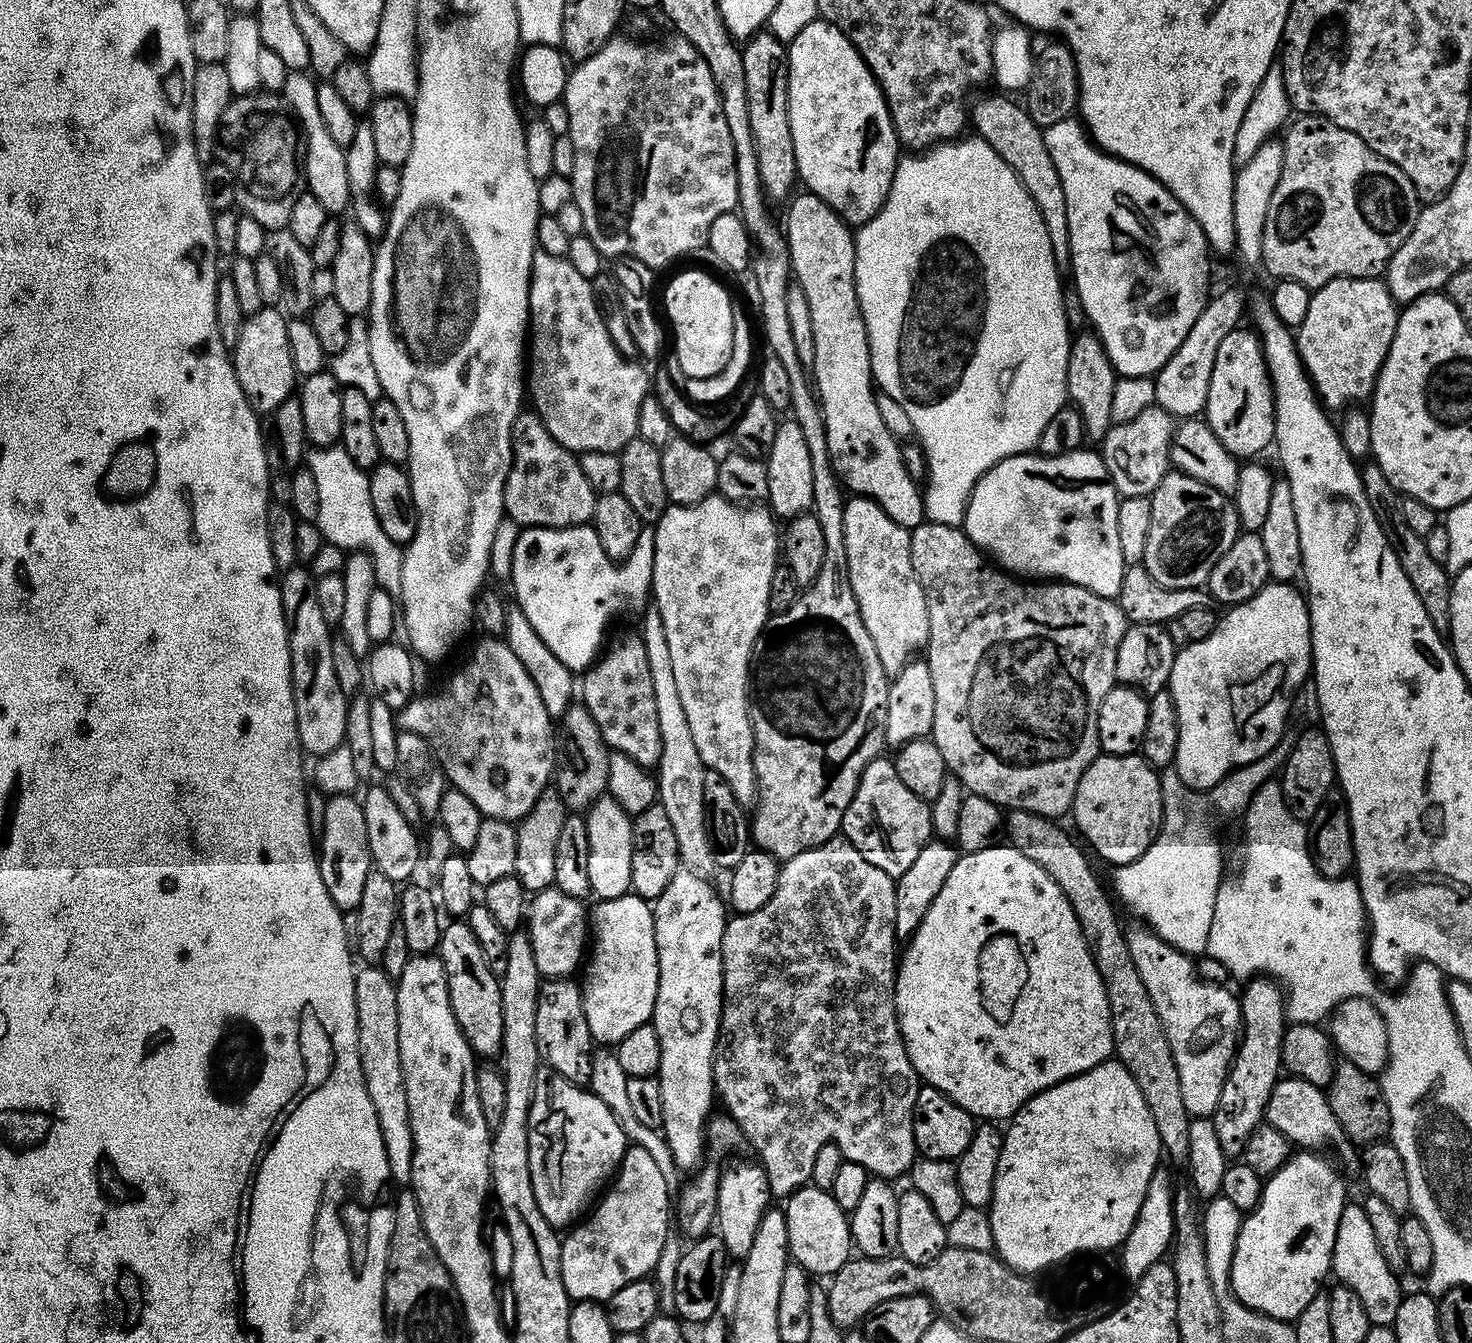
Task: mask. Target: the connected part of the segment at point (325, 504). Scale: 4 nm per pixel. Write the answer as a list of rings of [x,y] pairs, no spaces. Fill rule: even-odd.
[[[339,446],[313,447],[307,453],[306,466],[310,470],[310,474],[314,474],[318,485],[318,518],[315,522],[322,530],[325,541],[348,552],[367,552],[370,562],[374,562],[377,585],[393,594],[399,593],[404,553],[401,545],[395,544],[390,538],[386,538],[386,530],[382,530],[382,526],[378,526],[378,514],[374,514],[374,502],[370,502],[368,472],[359,468],[354,462],[354,458],[350,458],[350,454],[346,454],[346,450]]]

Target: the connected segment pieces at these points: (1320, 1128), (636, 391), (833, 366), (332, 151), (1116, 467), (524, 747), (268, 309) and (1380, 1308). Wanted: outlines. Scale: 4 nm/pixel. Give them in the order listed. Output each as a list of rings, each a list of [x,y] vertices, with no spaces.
[[[1280,1079],[1270,1094],[1270,1102],[1266,1109],[1266,1123],[1281,1132],[1287,1138],[1289,1145],[1300,1150],[1324,1150],[1320,1148],[1326,1147],[1327,1144],[1344,1144],[1340,1148],[1339,1163],[1341,1165],[1344,1163],[1348,1168],[1361,1167],[1361,1157],[1357,1149],[1349,1143],[1348,1135],[1342,1130],[1342,1126],[1338,1126],[1338,1118],[1334,1118],[1334,1110],[1330,1110],[1328,1093],[1323,1088],[1305,1080]]]
[[[536,251],[532,259],[532,281],[528,291],[528,322],[530,325],[530,339],[526,344],[526,392],[530,400],[532,396],[531,407],[542,418],[546,430],[550,430],[550,434],[554,434],[554,438],[562,446],[566,446],[570,451],[577,454],[589,452],[590,450],[606,450],[607,452],[619,453],[620,449],[626,446],[626,442],[637,439],[638,410],[642,410],[642,402],[650,394],[650,376],[649,373],[647,376],[638,365],[632,364],[636,362],[633,362],[627,356],[623,356],[614,346],[614,342],[606,330],[604,312],[598,303],[593,281],[582,278],[582,274],[578,274],[578,270],[574,270],[574,266],[570,266],[570,262],[565,257]]]
[[[807,190],[801,193],[801,196],[793,195],[787,205],[789,208],[786,235],[792,259],[792,275],[795,283],[802,286],[802,294],[806,294],[806,302],[810,306],[810,323],[814,329],[814,362],[810,365],[810,376],[814,381],[814,391],[822,405],[828,457],[836,472],[837,480],[849,493],[867,496],[878,506],[882,506],[882,510],[886,510],[886,514],[890,514],[894,522],[911,530],[916,525],[925,523],[924,497],[921,485],[912,480],[910,474],[906,474],[906,466],[902,466],[901,441],[892,436],[882,422],[881,415],[878,414],[877,389],[872,379],[870,346],[856,293],[854,232],[833,208],[826,206],[826,202],[822,202],[822,198],[818,198],[813,192]]]
[[[289,71],[286,86],[282,93],[284,101],[292,107],[292,114],[298,121],[302,133],[302,180],[306,191],[314,194],[322,206],[326,206],[329,214],[340,214],[349,207],[352,200],[350,178],[346,174],[346,154],[344,148],[334,142],[334,137],[326,130],[322,122],[322,114],[318,111],[317,81],[307,71]]]
[[[1157,406],[1142,410],[1132,421],[1124,423],[1113,423],[1099,445],[1098,451],[1104,457],[1108,479],[1116,487],[1121,497],[1126,496],[1147,496],[1151,497],[1152,492],[1162,482],[1164,475],[1170,471],[1168,451],[1172,445],[1172,435],[1176,432],[1177,421],[1166,410]]]
[[[481,639],[473,646],[472,653],[465,658],[464,665],[437,692],[432,692],[429,696],[417,694],[412,697],[412,701],[405,708],[399,709],[398,724],[403,731],[413,732],[428,740],[428,745],[432,747],[433,752],[440,759],[440,765],[444,768],[447,783],[451,787],[457,788],[462,794],[466,794],[466,798],[470,798],[470,802],[474,802],[474,806],[478,806],[481,814],[485,817],[493,816],[499,820],[518,822],[532,809],[534,802],[538,802],[538,798],[543,794],[544,789],[549,787],[550,781],[553,779],[558,759],[558,732],[554,727],[554,717],[548,713],[546,706],[542,706],[542,694],[538,694],[538,686],[534,686],[530,674],[526,674],[526,666],[522,666],[518,654],[514,654],[514,650],[510,650],[510,646],[503,639]]]
[[[265,306],[245,319],[236,347],[231,349],[238,386],[242,386],[242,394],[248,400],[248,405],[258,414],[274,410],[274,406],[289,399],[297,387],[298,377],[294,370],[294,358],[290,358],[287,329],[285,313],[279,307]]]
[[[1345,1203],[1342,1218],[1338,1218],[1338,1234],[1334,1238],[1334,1254],[1332,1255],[1332,1272],[1339,1283],[1344,1284],[1358,1299],[1366,1310],[1366,1318],[1370,1318],[1373,1326],[1392,1326],[1398,1318],[1398,1306],[1402,1299],[1397,1273],[1382,1258],[1382,1250],[1378,1250],[1378,1242],[1374,1238],[1374,1229],[1366,1218],[1363,1203]]]

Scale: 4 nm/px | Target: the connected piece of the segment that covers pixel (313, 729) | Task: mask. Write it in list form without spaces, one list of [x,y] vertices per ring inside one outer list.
[[[307,567],[289,568],[279,577],[280,601],[284,604],[284,619],[288,622],[288,649],[292,655],[292,693],[296,707],[296,729],[301,749],[312,758],[330,754],[345,743],[349,697],[338,686],[334,674],[334,658],[330,646],[333,629],[322,618],[322,609],[314,591],[314,577]]]

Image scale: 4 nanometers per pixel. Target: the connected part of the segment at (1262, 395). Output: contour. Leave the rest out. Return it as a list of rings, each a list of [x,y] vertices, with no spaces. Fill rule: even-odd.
[[[1241,326],[1235,328],[1218,345],[1218,358],[1214,358],[1214,374],[1210,374],[1210,394],[1206,394],[1206,406],[1202,413],[1210,430],[1218,434],[1218,442],[1237,458],[1256,458],[1264,447],[1273,443],[1276,435],[1276,403],[1272,393],[1272,380],[1268,377],[1268,367],[1264,352],[1260,348],[1260,337],[1255,331]]]

